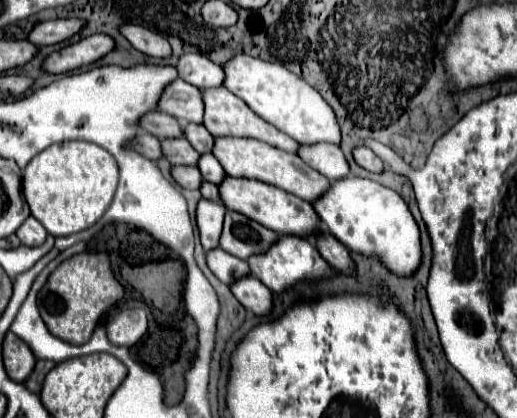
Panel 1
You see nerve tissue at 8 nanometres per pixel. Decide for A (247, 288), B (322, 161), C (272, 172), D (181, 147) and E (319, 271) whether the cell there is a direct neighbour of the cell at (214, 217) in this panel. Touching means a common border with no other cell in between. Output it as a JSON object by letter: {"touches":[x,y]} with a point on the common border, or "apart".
{"A":"apart","B":"apart","C":"apart","D":"apart","E":"apart"}

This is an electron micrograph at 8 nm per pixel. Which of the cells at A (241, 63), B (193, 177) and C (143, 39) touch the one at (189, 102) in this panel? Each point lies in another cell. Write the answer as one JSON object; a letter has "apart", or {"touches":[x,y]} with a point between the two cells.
{"A":"apart","B":"apart","C":"apart"}

